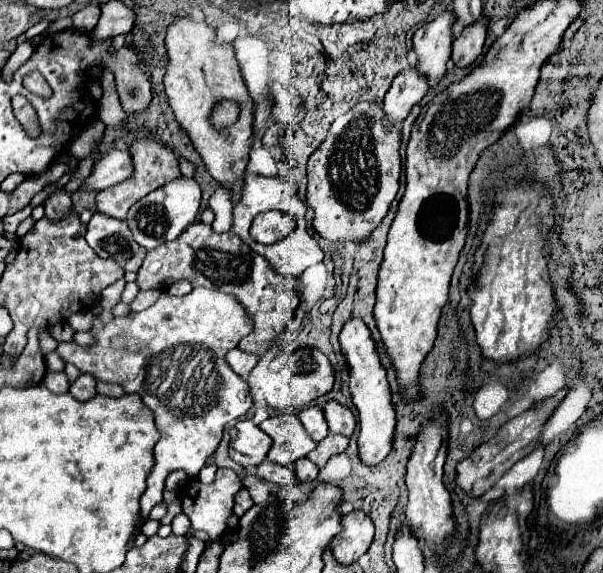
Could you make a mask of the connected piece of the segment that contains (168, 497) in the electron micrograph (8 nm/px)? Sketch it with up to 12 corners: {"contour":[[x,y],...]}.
{"contour":[[164,493],[168,513],[160,519],[162,525],[170,525],[176,515],[182,513],[180,501],[174,493]]}

